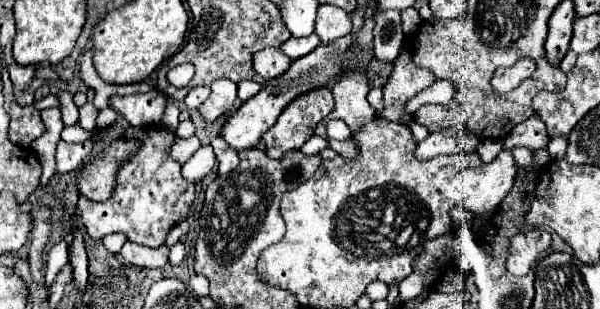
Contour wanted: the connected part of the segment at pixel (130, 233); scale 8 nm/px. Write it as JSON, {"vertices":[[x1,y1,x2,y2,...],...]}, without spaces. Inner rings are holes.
{"vertices":[[129,127,125,137,137,137,143,147,125,163,117,173,117,187,109,201,95,203,87,197,79,197,81,221,93,239,103,239,111,233,123,233,129,241,147,247,161,247,173,225,187,217,187,211,195,199,195,185,189,185,181,175,181,165,169,157,169,145,173,133,161,127,137,129]]}

